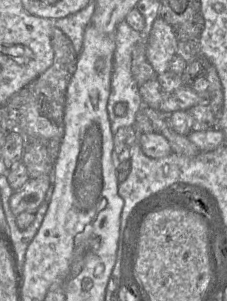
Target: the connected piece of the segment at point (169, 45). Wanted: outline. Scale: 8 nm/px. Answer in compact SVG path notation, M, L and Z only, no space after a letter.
M158 17L152 26L147 42L147 59L159 75L169 69L177 52L178 38L172 26Z

